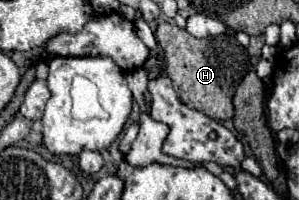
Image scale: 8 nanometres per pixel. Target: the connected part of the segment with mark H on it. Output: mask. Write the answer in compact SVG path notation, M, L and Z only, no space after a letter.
M158 21L156 41L164 49L164 55L168 61L166 73L172 79L174 89L180 95L180 99L188 107L192 107L216 121L232 119L232 115L234 115L232 97L234 97L238 83L248 73L248 65L250 65L250 55L236 41L234 33L230 31L222 37L198 39L198 37L192 37L188 31L180 29L172 21Z

